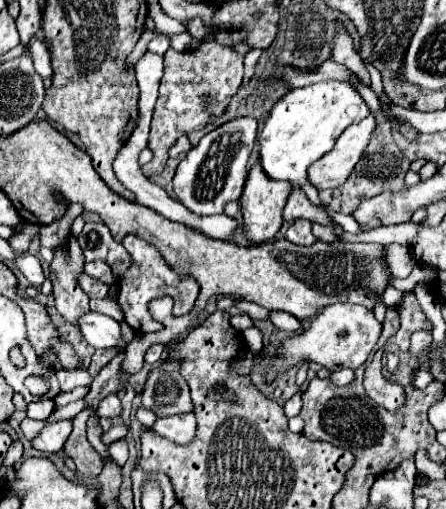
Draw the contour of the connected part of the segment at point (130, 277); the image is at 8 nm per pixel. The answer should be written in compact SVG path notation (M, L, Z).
M134 234L124 236L122 246L130 254L132 264L128 266L128 270L118 280L118 304L120 304L122 312L124 312L124 320L128 322L128 326L134 332L148 334L148 332L162 330L162 324L158 320L154 320L150 316L150 310L148 310L148 304L154 298L170 296L174 300L172 316L184 316L184 314L188 314L194 308L194 302L198 298L198 292L200 292L200 286L198 286L198 282L192 276L174 272L172 266L162 258L160 250L154 248L154 244L142 240L140 236L134 236Z

